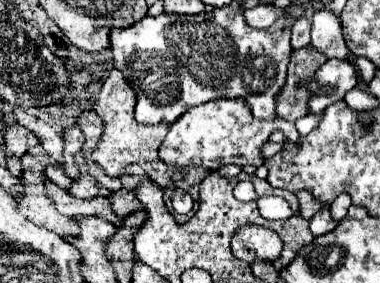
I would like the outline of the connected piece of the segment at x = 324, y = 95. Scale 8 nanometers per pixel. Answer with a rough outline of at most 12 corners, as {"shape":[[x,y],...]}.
{"shape":[[331,58],[311,80],[311,114],[359,84],[349,60]]}

